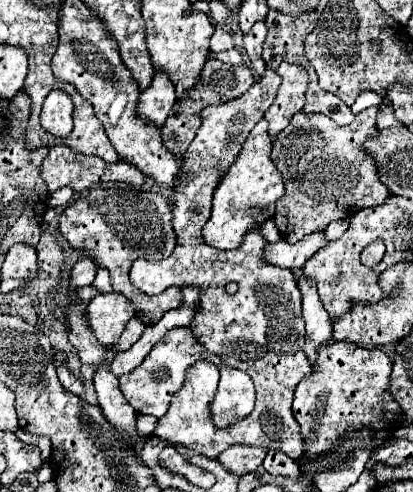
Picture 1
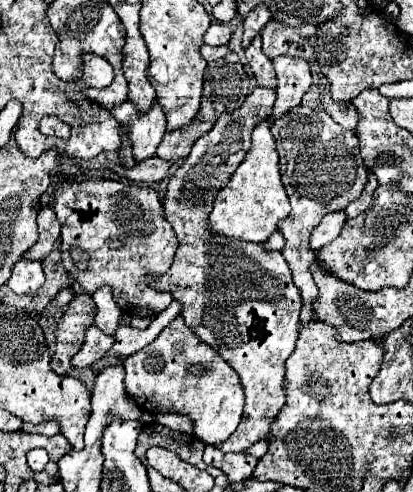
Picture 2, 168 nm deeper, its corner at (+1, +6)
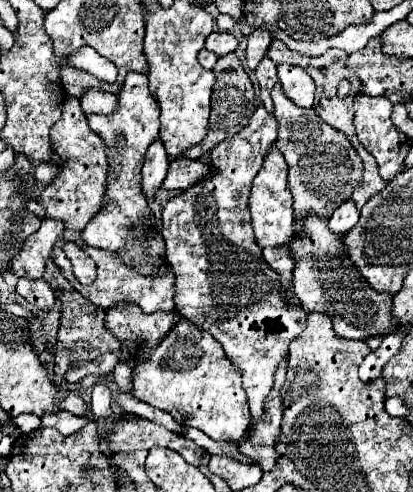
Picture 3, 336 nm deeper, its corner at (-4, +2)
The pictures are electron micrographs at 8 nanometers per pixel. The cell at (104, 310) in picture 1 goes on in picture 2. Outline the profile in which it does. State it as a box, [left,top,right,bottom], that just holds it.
[72,326,114,368]

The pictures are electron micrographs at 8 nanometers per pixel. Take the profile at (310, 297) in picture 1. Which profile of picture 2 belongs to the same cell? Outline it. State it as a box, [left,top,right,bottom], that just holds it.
[270,106,368,324]

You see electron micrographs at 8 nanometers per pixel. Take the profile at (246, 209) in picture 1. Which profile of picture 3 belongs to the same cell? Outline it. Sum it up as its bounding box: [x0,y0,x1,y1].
[249,146,293,248]

